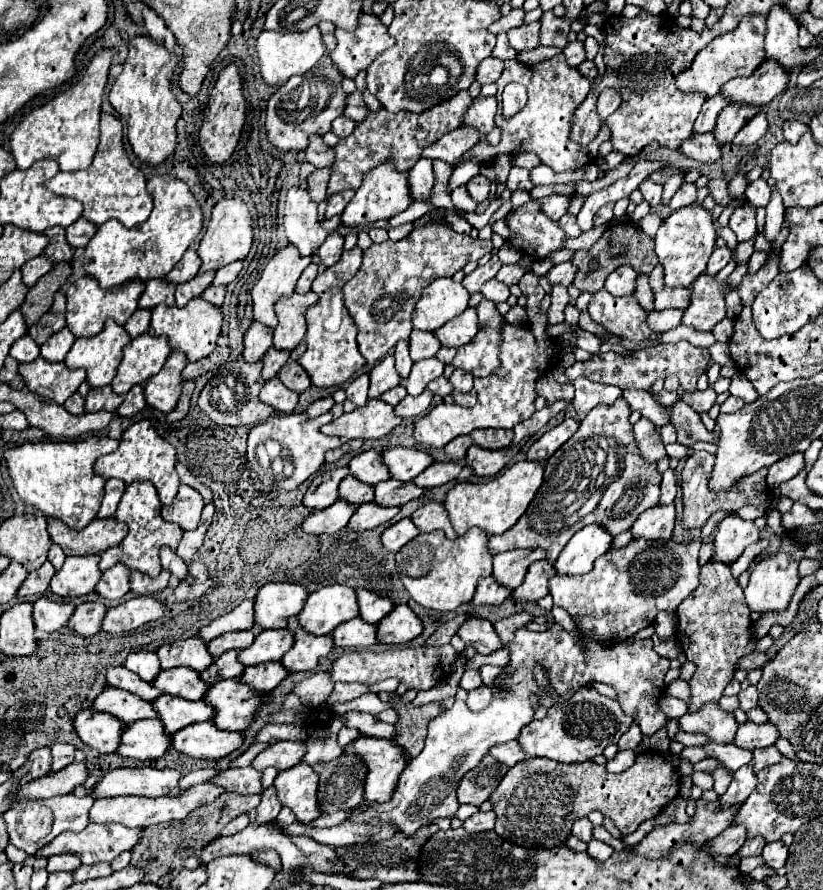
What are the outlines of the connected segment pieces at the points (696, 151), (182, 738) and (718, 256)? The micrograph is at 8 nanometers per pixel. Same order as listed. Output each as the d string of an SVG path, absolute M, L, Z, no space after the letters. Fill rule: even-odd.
M706 134L706 136L690 136L680 152L686 154L688 158L694 158L698 162L716 162L722 156L722 146L714 140L714 134Z
M198 722L172 736L172 746L194 758L218 760L238 750L244 742L244 732L228 732L214 726L214 722Z
M724 246L724 248L716 248L716 250L712 252L712 256L710 256L710 260L708 260L706 272L710 272L710 276L718 274L718 272L728 264L730 256L732 256L732 252L730 252L726 246Z

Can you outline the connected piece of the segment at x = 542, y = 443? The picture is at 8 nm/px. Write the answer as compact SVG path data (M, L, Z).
M568 418L564 420L562 424L558 424L556 428L548 430L542 438L538 438L530 450L528 450L528 458L530 460L538 460L538 462L544 462L548 460L564 442L568 442L572 438L572 434L578 430L578 420L574 418Z

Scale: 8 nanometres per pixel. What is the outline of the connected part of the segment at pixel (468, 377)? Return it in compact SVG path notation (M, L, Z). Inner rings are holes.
M460 368L454 370L452 376L450 376L450 382L460 392L470 392L472 390L472 374L466 372L466 370L460 370Z

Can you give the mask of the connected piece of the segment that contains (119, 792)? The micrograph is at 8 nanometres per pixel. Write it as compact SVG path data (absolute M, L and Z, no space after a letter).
M118 768L110 770L94 788L94 798L114 798L114 796L180 796L178 786L180 772L172 768Z

